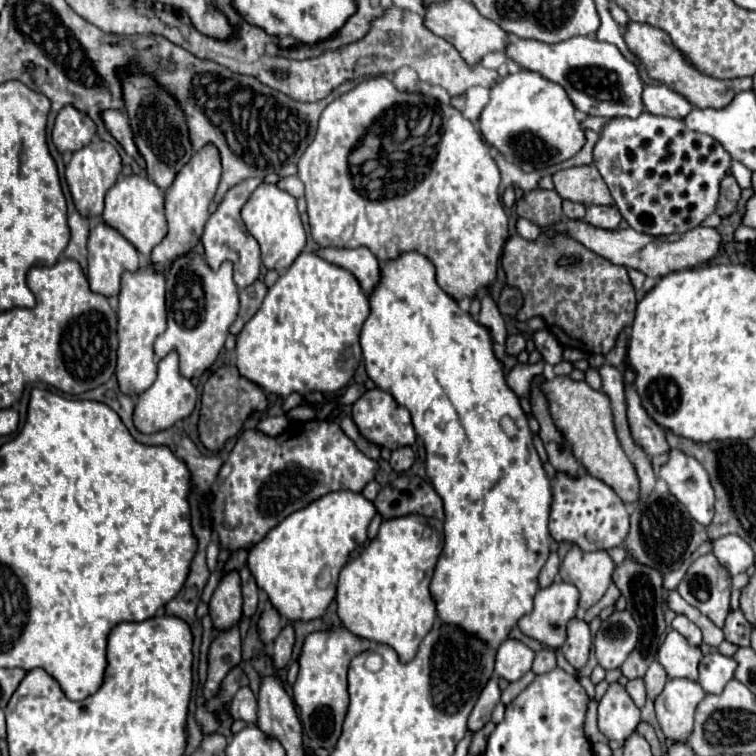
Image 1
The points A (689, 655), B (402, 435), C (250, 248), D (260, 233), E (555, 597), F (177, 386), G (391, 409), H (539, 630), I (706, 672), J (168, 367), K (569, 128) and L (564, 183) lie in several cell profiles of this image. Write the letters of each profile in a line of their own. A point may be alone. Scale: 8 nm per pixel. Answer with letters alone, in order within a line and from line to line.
A
B G
C
D
E H
F J
I
K
L

